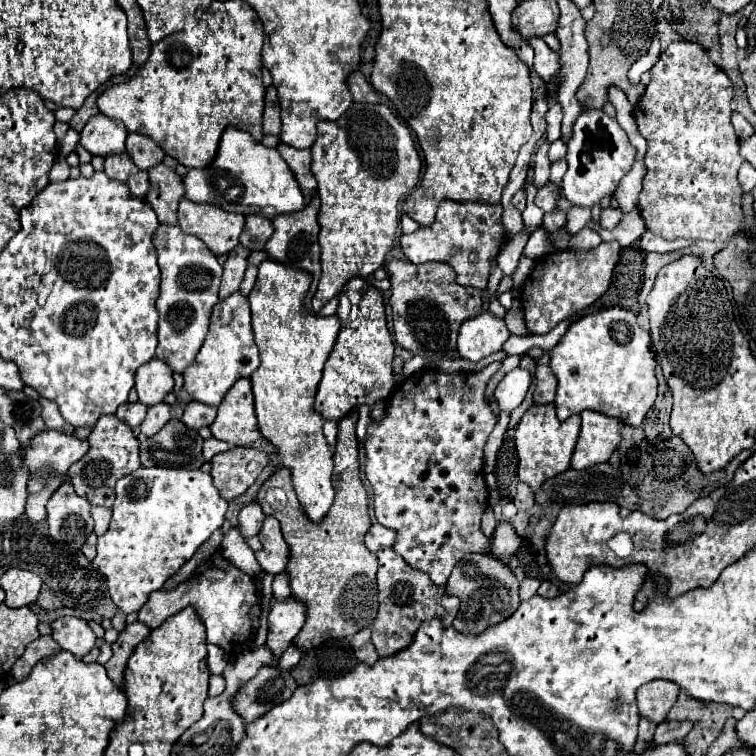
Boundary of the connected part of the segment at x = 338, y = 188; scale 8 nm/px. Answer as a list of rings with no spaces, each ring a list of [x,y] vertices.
[[[351,104],[339,120],[321,120],[317,124],[317,140],[311,146],[311,154],[311,172],[315,174],[317,194],[321,198],[317,218],[321,226],[321,280],[313,296],[313,310],[319,312],[341,292],[345,282],[355,276],[367,278],[383,266],[385,256],[393,250],[395,232],[399,228],[399,200],[417,186],[421,160],[409,128],[399,122],[385,104]]]

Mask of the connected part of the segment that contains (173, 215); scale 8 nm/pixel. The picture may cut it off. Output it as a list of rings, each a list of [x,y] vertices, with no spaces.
[[[157,164],[147,170],[149,174],[149,194],[145,200],[153,206],[163,224],[177,224],[177,204],[183,198],[181,176],[165,166]]]

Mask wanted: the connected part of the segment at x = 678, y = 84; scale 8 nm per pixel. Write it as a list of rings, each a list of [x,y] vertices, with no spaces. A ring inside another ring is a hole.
[[[673,42],[661,52],[657,64],[651,68],[651,82],[635,106],[635,118],[641,136],[647,140],[647,174],[639,194],[639,212],[649,232],[665,240],[713,240],[725,242],[731,236],[745,232],[745,214],[741,208],[741,188],[737,172],[743,162],[739,154],[739,138],[731,126],[733,82],[709,58],[707,50],[697,42]]]

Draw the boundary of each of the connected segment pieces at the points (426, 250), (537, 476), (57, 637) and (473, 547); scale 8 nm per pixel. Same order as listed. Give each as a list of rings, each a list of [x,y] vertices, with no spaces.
[[[445,200],[439,204],[435,222],[431,226],[419,226],[413,234],[401,236],[401,250],[413,264],[423,262],[447,262],[457,272],[457,282],[463,286],[475,286],[485,290],[489,278],[489,260],[499,254],[505,242],[505,230],[501,224],[501,206],[487,202],[453,202]]]
[[[533,404],[521,418],[515,428],[515,448],[519,456],[519,480],[529,484],[531,490],[539,490],[539,486],[569,468],[569,460],[579,436],[581,418],[569,416],[567,420],[559,420],[553,404]]]
[[[61,616],[51,622],[51,638],[63,648],[73,652],[77,658],[83,658],[93,646],[97,636],[87,626],[83,618]]]
[[[493,362],[489,366],[485,366],[481,372],[459,372],[459,374],[439,374],[439,372],[431,372],[431,370],[423,370],[423,372],[417,372],[415,376],[407,378],[403,384],[399,384],[389,402],[387,402],[387,410],[385,410],[385,420],[375,426],[375,424],[369,424],[367,428],[367,442],[365,442],[365,456],[367,456],[367,466],[365,466],[365,474],[367,474],[367,480],[371,482],[373,486],[373,492],[375,492],[375,502],[373,502],[373,508],[375,508],[375,518],[379,524],[387,526],[387,528],[395,528],[397,530],[397,540],[393,544],[393,550],[403,556],[403,560],[415,568],[415,570],[421,570],[425,574],[431,576],[431,580],[437,584],[437,586],[445,586],[449,576],[451,576],[451,570],[455,568],[455,564],[469,552],[487,552],[489,548],[489,538],[481,532],[481,516],[485,512],[485,500],[487,500],[487,486],[485,486],[485,478],[483,478],[483,448],[485,448],[485,442],[497,422],[493,410],[489,408],[489,404],[485,402],[485,386],[489,382],[489,378],[501,368],[503,364],[501,362]]]

